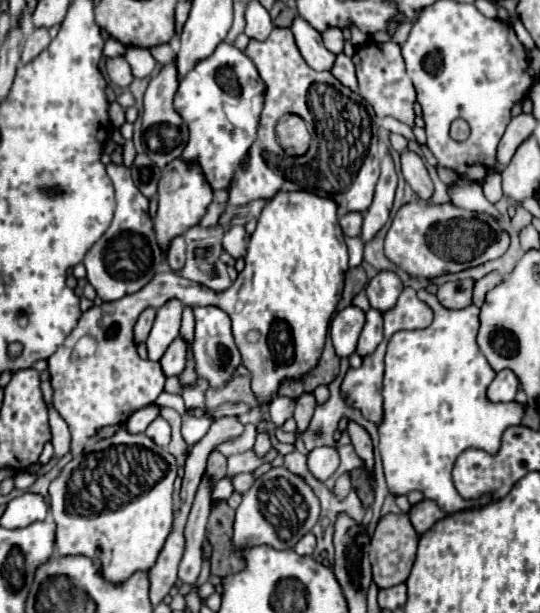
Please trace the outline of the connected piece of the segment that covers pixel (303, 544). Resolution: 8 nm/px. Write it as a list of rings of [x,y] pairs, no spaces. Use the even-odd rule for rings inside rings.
[[[306,533],[298,543],[296,543],[296,547],[294,547],[294,551],[298,553],[298,555],[312,555],[312,549],[316,547],[316,537],[312,535],[312,533]]]

